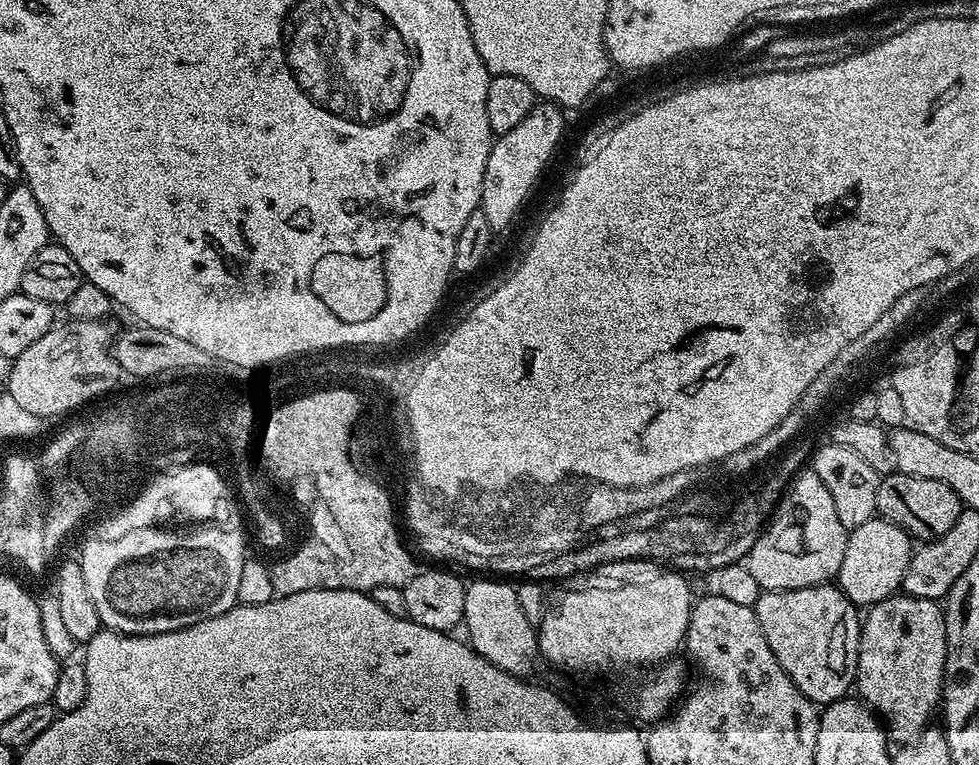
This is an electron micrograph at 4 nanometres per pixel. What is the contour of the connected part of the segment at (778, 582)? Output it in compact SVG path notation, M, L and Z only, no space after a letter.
M801 470L788 481L783 496L772 512L766 527L756 537L754 546L746 557L746 566L750 574L754 574L754 582L765 592L785 592L809 588L815 584L829 583L833 578L839 577L842 558L846 554L846 542L849 529L838 522L838 513L834 502L830 499L830 490L822 483L822 478L811 470Z

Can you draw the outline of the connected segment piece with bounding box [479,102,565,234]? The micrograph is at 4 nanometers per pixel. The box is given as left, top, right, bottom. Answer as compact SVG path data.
M540 102L537 103L536 107L530 110L530 114L526 118L522 118L522 122L518 122L518 126L514 126L514 130L510 130L506 134L502 134L501 136L495 137L492 141L492 149L490 150L490 158L486 158L486 174L482 178L482 194L480 195L480 206L479 211L483 212L484 217L486 218L486 222L490 222L490 226L492 227L493 233L500 234L500 232L504 232L508 227L512 224L512 219L515 218L516 215L520 212L520 207L524 204L524 199L528 196L528 191L531 190L532 187L536 184L536 179L539 178L540 175L544 172L544 167L547 166L548 163L552 160L552 155L556 152L556 147L560 144L560 139L564 136L564 116L565 113L561 111L557 105L551 102Z

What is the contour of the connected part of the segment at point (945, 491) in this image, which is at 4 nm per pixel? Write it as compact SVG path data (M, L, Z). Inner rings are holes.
M897 471L881 475L874 502L877 513L883 519L905 528L909 536L920 542L936 540L946 534L946 530L958 522L962 511L960 499L950 486L946 486L946 482L934 482L934 478L914 478Z

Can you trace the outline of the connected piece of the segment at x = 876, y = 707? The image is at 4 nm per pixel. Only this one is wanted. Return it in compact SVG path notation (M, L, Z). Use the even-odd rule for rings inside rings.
M897 594L871 605L867 612L860 625L855 691L883 721L893 741L914 740L929 727L928 719L942 700L946 626L941 605Z

